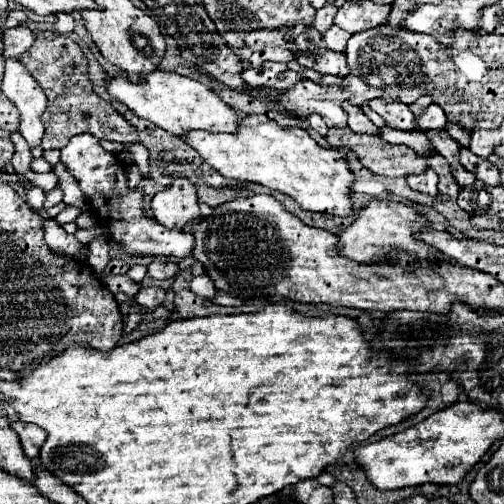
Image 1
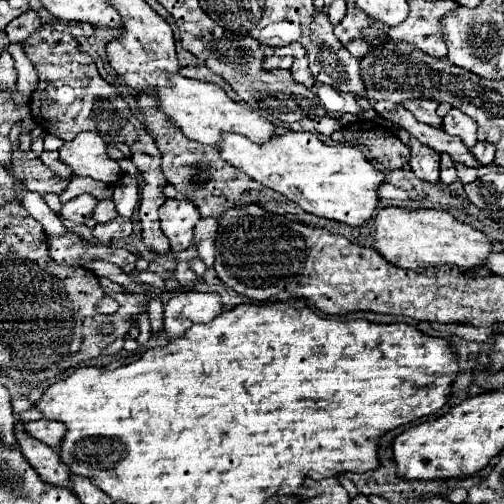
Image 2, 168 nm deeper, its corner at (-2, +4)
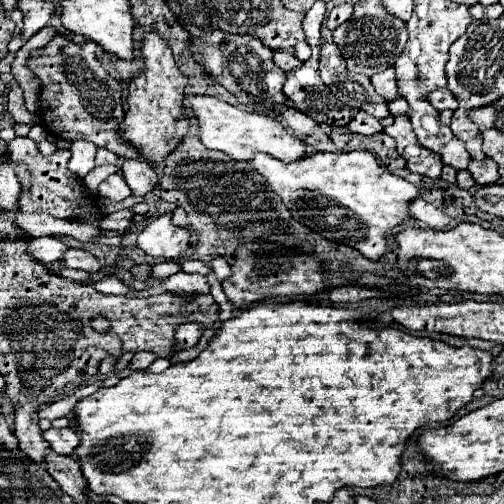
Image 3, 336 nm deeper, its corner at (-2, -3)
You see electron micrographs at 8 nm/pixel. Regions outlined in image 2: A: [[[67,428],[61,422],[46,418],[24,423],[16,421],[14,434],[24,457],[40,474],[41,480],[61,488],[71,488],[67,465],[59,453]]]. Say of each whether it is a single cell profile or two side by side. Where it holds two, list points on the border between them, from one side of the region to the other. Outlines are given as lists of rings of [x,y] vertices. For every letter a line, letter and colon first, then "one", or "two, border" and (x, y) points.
A: two, border (25, 423), (23, 427), (26, 432), (57, 449)

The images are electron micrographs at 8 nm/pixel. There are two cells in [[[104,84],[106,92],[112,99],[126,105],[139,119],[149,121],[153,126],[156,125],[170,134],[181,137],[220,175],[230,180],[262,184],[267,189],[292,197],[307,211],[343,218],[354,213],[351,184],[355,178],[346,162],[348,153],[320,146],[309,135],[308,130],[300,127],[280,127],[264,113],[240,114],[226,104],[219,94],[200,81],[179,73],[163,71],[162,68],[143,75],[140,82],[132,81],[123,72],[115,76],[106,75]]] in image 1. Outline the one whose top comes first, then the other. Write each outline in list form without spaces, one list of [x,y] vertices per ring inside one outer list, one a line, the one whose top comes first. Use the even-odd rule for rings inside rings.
[[[162,68],[156,69],[141,77],[140,82],[135,82],[129,79],[123,72],[115,76],[106,75],[104,79],[105,89],[112,99],[123,103],[132,111],[139,119],[149,121],[153,126],[157,126],[164,131],[174,134],[177,137],[183,137],[189,131],[201,130],[211,133],[235,133],[237,128],[237,121],[240,113],[230,105],[223,101],[223,98],[214,92],[210,87],[203,85],[198,80],[188,78],[179,73],[170,71],[163,71]]]
[[[249,113],[240,114],[235,133],[192,130],[183,135],[181,139],[197,151],[207,165],[230,180],[262,184],[267,189],[292,197],[302,209],[307,211],[343,218],[350,216],[355,211],[351,198],[351,184],[355,178],[346,162],[348,153],[336,148],[320,146],[304,128],[280,127],[267,114]]]

